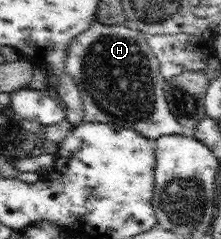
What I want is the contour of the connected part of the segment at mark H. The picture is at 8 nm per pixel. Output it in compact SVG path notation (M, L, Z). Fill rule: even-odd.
M94 19L88 30L76 35L68 44L66 71L76 81L82 96L82 122L132 128L151 142L162 135L184 135L183 126L170 113L159 59L148 46L145 34L123 23L104 24Z

